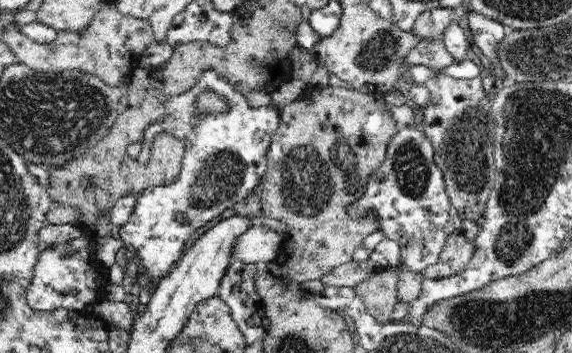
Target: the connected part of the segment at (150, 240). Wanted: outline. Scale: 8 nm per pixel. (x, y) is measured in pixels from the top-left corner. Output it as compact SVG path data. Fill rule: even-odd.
M212 67L203 69L193 79L191 89L178 91L177 95L167 95L163 101L163 119L144 130L137 161L145 166L151 158L151 142L159 131L167 130L184 143L179 174L169 183L143 190L137 198L131 221L120 229L124 247L134 247L140 263L146 268L145 273L154 281L163 278L180 259L184 245L195 232L202 232L212 224L221 222L221 217L225 217L229 209L237 209L239 204L249 201L249 195L261 189L261 177L266 175L269 165L272 133L281 125L281 113L273 105L251 107L246 95L235 89L223 73ZM204 88L221 91L231 102L235 102L235 107L222 116L207 117L203 122L195 123L194 127L192 102Z

